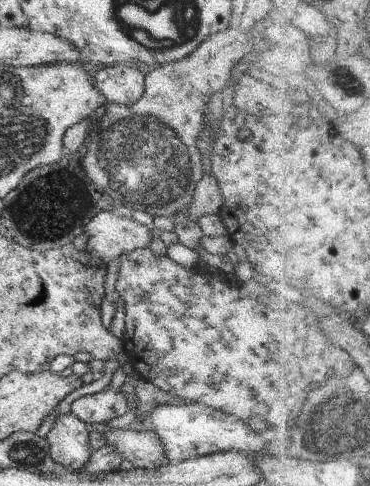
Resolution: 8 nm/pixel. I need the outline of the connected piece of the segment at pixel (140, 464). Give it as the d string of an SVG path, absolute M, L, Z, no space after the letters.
M116 430L104 434L106 444L110 444L122 459L130 461L136 468L150 469L168 463L165 459L160 438L151 431Z

